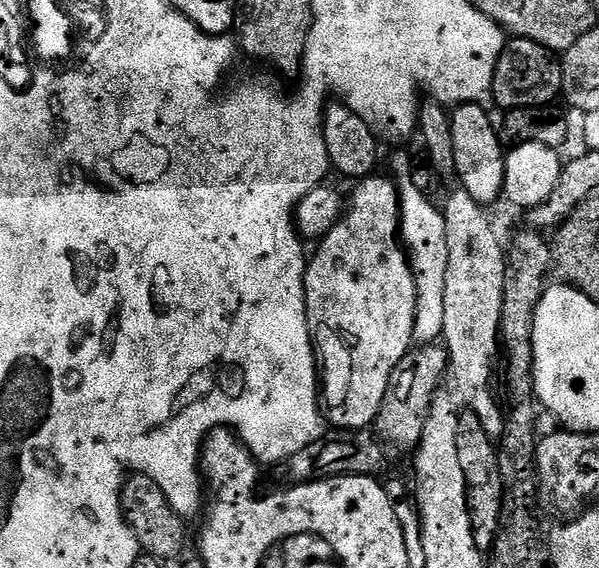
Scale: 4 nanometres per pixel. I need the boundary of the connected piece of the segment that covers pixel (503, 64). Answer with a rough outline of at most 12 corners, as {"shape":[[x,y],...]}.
{"shape":[[509,39],[492,90],[504,110],[551,105],[564,92],[561,57]]}

